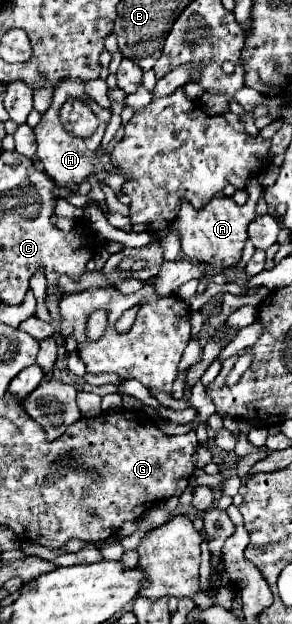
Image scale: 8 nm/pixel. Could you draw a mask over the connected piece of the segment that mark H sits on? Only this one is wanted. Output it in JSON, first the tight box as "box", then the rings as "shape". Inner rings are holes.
{"box":[34,79,112,185],"shape":[[[60,79],[54,87],[54,95],[52,95],[52,105],[48,107],[48,111],[42,115],[40,123],[34,127],[34,133],[36,133],[36,143],[38,143],[38,151],[36,151],[36,157],[40,159],[40,163],[44,165],[44,171],[50,179],[54,179],[58,185],[74,185],[74,183],[82,183],[88,175],[94,175],[96,179],[104,179],[106,177],[106,171],[102,169],[102,163],[100,163],[100,155],[96,159],[92,159],[94,151],[98,149],[100,141],[102,141],[102,135],[104,135],[104,129],[112,117],[110,109],[104,109],[100,107],[98,103],[94,103],[86,93],[84,93],[84,81],[78,81],[78,79]],[[66,97],[78,97],[82,101],[88,101],[90,107],[94,107],[94,113],[98,115],[98,121],[100,121],[100,127],[98,127],[98,133],[94,133],[94,137],[90,137],[88,141],[82,141],[82,139],[76,139],[76,137],[70,137],[62,125],[60,125],[60,119],[58,119],[58,111],[62,107],[62,101],[66,101]]]}

